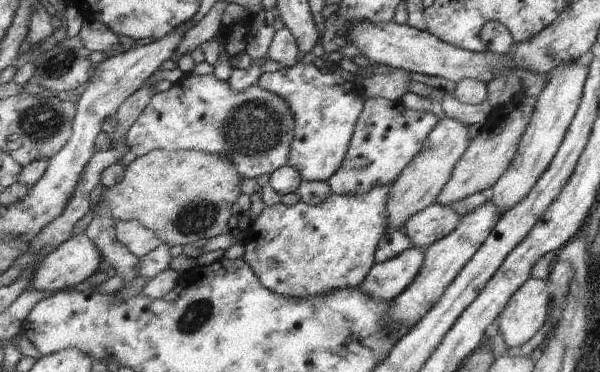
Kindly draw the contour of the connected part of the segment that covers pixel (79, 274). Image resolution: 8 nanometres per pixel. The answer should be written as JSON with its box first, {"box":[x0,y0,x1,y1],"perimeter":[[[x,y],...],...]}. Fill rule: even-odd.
{"box":[28,233,105,292],"perimeter":[[[84,233],[74,235],[61,247],[58,247],[50,256],[46,256],[39,269],[35,272],[34,278],[29,284],[28,290],[39,290],[44,292],[60,292],[66,289],[76,288],[76,285],[86,281],[88,277],[103,270],[105,260],[102,251],[97,244],[88,238]]]}

